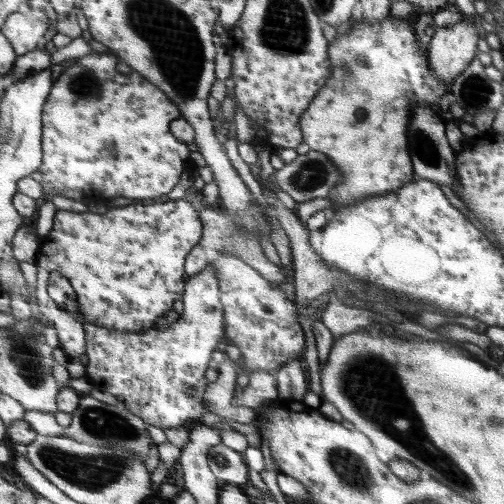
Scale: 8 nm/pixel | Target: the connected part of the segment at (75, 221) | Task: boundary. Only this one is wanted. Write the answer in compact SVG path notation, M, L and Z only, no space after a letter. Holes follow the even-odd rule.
M186 199L162 202L145 201L138 206L124 206L110 210L108 214L96 212L57 211L56 226L45 237L40 238L38 255L37 311L42 312L58 329L62 349L69 359L87 354L86 322L120 332L146 332L156 322L170 314L178 300L184 300L187 291L187 258L204 238L204 221L201 213ZM60 272L68 278L78 294L80 314L72 314L58 306L48 296L50 274Z

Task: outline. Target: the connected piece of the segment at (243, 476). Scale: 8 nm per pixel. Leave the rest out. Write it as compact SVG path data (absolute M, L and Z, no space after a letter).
M219 444L210 449L211 469L224 483L234 485L244 484L250 481L249 466L245 463L243 453L232 450L227 444Z

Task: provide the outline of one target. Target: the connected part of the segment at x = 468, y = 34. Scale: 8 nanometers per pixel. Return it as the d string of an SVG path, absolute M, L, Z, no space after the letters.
M466 18L454 26L436 29L429 42L430 67L443 84L451 86L453 80L467 70L478 52L478 38L476 24Z

